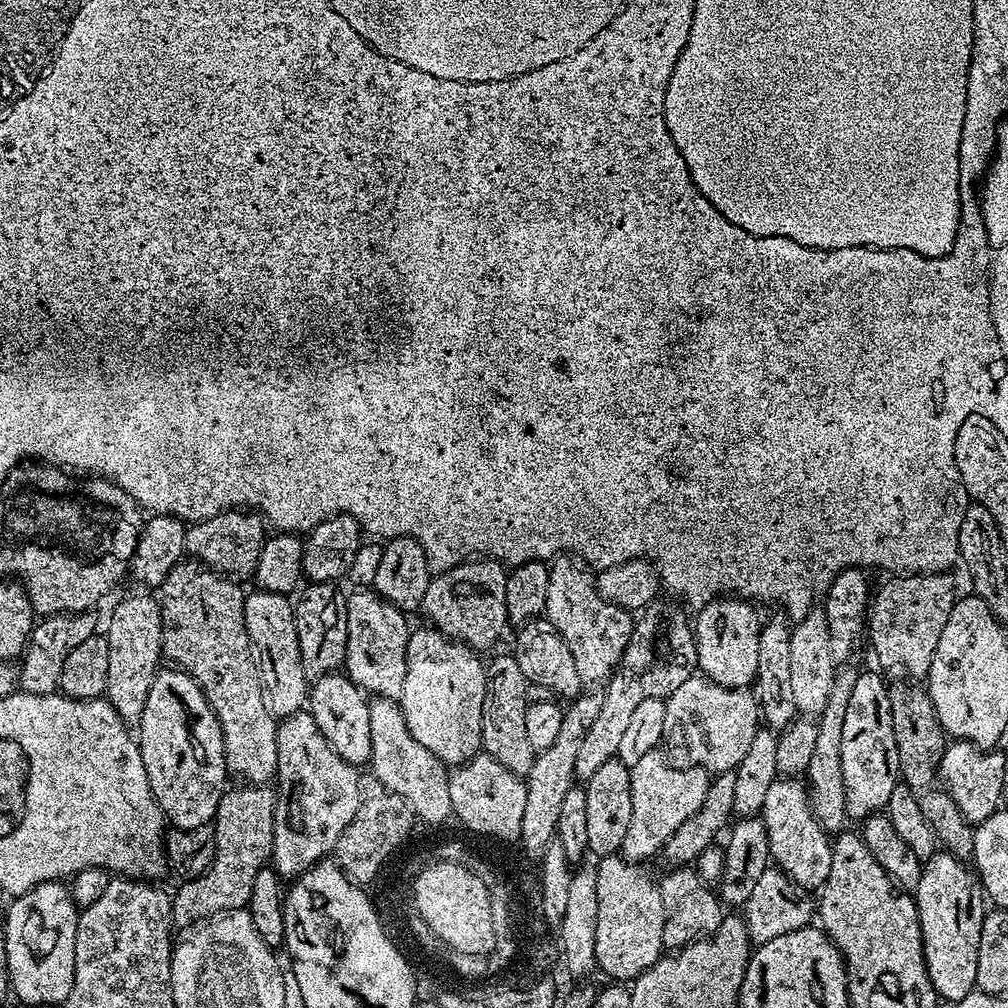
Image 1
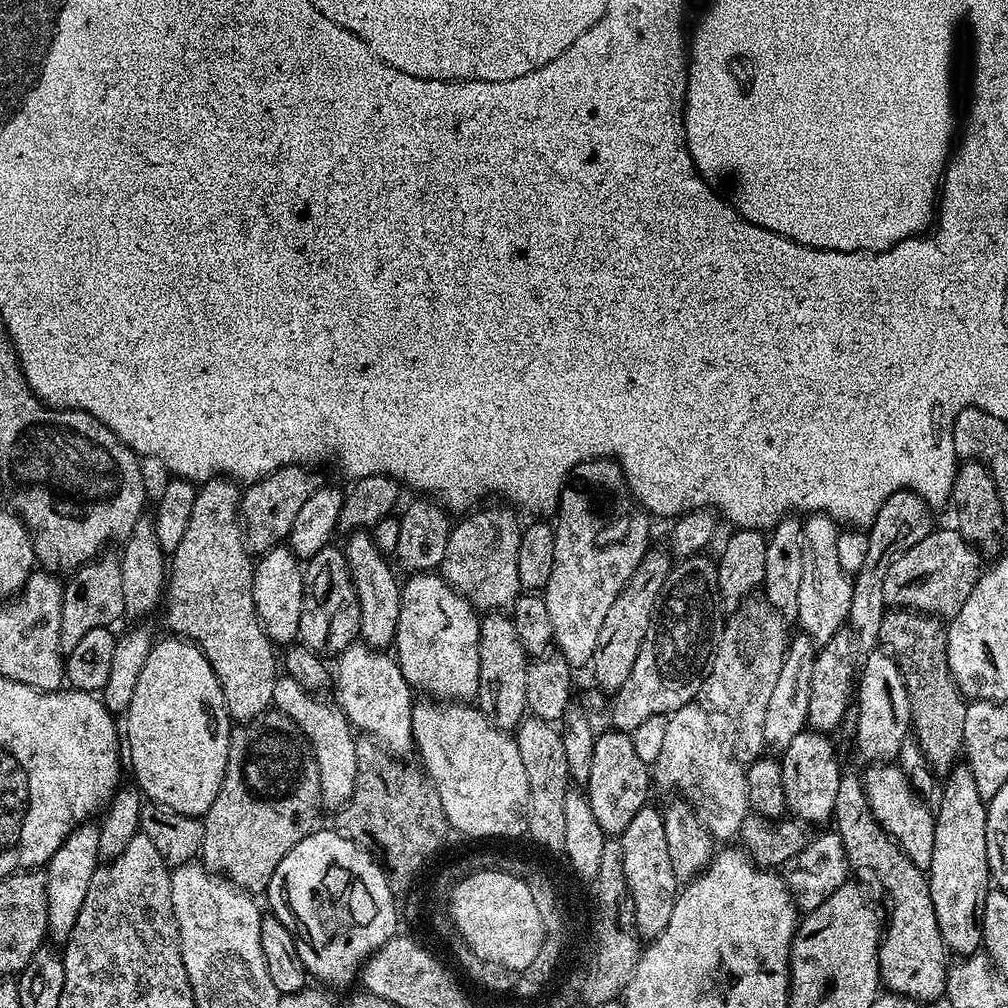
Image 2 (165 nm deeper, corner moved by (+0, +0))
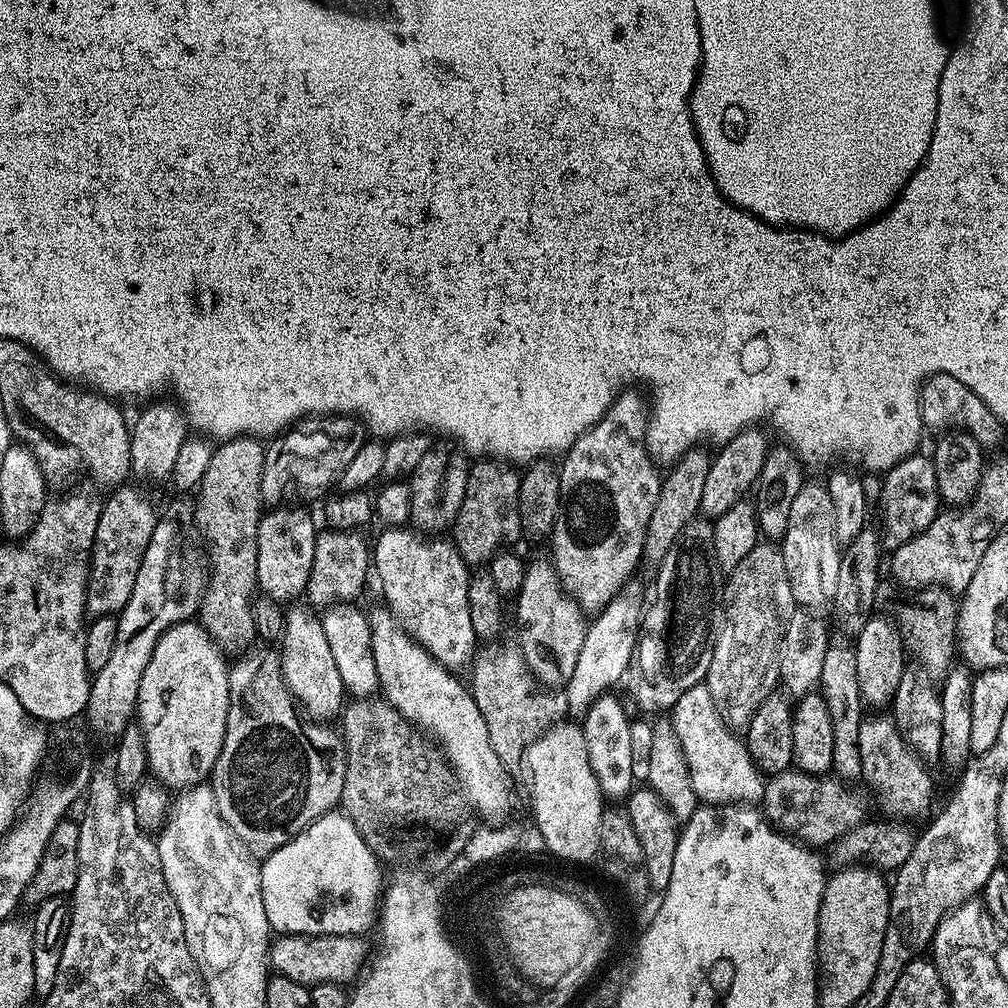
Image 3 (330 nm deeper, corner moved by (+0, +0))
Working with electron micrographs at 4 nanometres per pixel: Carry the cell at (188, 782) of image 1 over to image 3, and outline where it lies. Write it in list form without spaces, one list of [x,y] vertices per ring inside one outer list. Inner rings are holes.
[[[195,619],[184,620],[181,624],[170,626],[162,634],[162,638],[158,638],[158,644],[154,646],[154,652],[150,654],[150,660],[146,662],[146,670],[142,673],[142,682],[138,686],[138,698],[136,699],[136,716],[142,734],[145,738],[146,754],[148,755],[148,771],[155,779],[168,790],[183,790],[192,788],[195,784],[203,784],[211,777],[212,767],[218,758],[218,754],[222,750],[222,738],[226,734],[226,714],[228,713],[228,670],[229,665],[224,664],[226,659],[225,653],[210,638],[208,631]]]

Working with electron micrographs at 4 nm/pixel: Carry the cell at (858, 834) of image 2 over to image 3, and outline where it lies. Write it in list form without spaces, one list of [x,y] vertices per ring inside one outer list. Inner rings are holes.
[[[836,635],[831,637],[826,658],[822,661],[822,678],[818,690],[824,697],[826,706],[830,709],[830,718],[834,722],[834,758],[831,771],[840,778],[859,777],[862,754],[859,750],[858,730],[862,730],[866,705],[858,686],[858,658],[851,639],[843,640]]]

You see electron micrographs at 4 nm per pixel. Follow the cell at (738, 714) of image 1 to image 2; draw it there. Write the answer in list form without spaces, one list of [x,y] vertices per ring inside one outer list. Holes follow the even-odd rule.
[[[745,598],[731,611],[718,632],[716,653],[704,677],[702,700],[713,713],[721,712],[736,723],[736,744],[741,748],[738,756],[745,765],[750,765],[760,759],[766,748],[762,734],[766,706],[782,671],[790,636],[786,634],[784,617],[763,598]]]

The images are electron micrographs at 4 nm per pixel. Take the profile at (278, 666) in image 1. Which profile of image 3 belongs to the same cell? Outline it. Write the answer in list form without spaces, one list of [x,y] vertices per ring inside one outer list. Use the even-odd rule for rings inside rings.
[[[272,506],[263,513],[258,526],[258,562],[256,582],[259,591],[277,602],[292,602],[305,591],[314,566],[314,542],[318,527],[304,508]]]

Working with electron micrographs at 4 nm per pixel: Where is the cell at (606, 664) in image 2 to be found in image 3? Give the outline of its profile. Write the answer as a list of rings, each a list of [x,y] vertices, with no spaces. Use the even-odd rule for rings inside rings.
[[[693,450],[680,457],[671,467],[672,472],[663,477],[658,494],[658,502],[654,506],[654,514],[650,514],[650,526],[644,539],[643,559],[649,560],[652,566],[659,566],[666,558],[670,546],[680,537],[680,532],[689,521],[697,519],[698,509],[702,502],[702,490],[705,489],[707,471],[710,470],[712,459],[704,450]]]

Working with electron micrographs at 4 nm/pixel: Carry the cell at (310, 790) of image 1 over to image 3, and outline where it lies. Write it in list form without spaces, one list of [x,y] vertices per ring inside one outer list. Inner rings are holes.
[[[304,602],[293,603],[289,608],[292,609],[284,612],[284,635],[278,641],[282,678],[292,691],[297,705],[311,719],[317,722],[332,722],[335,716],[337,719],[341,715],[346,703],[342,674],[338,674],[334,654],[330,654],[320,616]]]

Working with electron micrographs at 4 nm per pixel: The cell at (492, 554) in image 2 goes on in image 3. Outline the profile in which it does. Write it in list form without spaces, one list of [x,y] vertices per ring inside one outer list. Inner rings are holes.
[[[484,458],[469,467],[466,498],[462,498],[462,506],[450,529],[451,543],[456,545],[465,564],[487,565],[488,561],[507,545],[504,544],[507,540],[514,539],[518,534],[521,535],[518,514],[519,485],[517,469],[507,463]]]

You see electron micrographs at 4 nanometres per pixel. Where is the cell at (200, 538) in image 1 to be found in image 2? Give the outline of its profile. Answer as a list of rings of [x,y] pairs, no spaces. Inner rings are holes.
[[[291,464],[249,483],[243,489],[240,498],[240,519],[247,547],[253,553],[269,552],[271,548],[279,548],[287,541],[294,526],[294,518],[298,518],[298,510],[302,510],[306,498],[310,498],[310,494],[314,494],[318,486],[318,480],[308,472],[311,471],[307,467]]]

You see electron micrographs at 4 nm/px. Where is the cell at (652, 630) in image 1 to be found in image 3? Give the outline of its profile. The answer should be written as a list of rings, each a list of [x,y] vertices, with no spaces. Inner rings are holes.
[[[708,518],[689,521],[658,566],[657,572],[660,573],[656,576],[656,597],[643,613],[640,636],[636,640],[636,653],[632,656],[632,664],[626,677],[633,702],[644,712],[667,713],[676,707],[678,698],[682,698],[686,690],[707,681],[710,662],[714,658],[714,650],[726,622],[726,568],[718,562],[718,554],[714,550],[712,525],[713,521]]]

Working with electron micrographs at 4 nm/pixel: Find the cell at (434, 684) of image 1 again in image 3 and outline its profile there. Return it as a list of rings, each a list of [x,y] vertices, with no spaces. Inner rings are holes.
[[[408,526],[385,527],[383,531],[376,544],[374,540],[374,576],[380,579],[380,588],[384,591],[383,603],[392,611],[404,631],[419,642],[439,664],[449,670],[457,670],[464,663],[465,667],[473,659],[478,646],[468,605],[469,565],[460,557],[456,545],[447,539],[429,538]]]

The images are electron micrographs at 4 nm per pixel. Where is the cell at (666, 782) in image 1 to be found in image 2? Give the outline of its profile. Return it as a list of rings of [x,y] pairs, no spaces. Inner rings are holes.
[[[696,707],[679,708],[668,716],[662,754],[658,754],[654,765],[654,780],[664,788],[677,788],[680,791],[677,793],[692,805],[713,841],[728,842],[738,836],[742,820],[750,813],[746,768],[739,759],[731,760],[724,753],[712,729],[713,717],[703,707]]]

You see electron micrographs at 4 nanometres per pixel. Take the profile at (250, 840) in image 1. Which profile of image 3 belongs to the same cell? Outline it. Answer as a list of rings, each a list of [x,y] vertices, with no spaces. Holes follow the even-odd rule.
[[[249,646],[235,657],[236,661],[231,661],[228,670],[228,713],[226,714],[226,734],[222,738],[222,750],[218,754],[218,758],[212,767],[210,783],[212,793],[214,794],[214,802],[218,802],[218,814],[222,818],[222,822],[226,822],[226,826],[230,826],[234,830],[239,830],[238,835],[248,848],[248,851],[257,857],[263,858],[271,854],[274,850],[278,850],[282,846],[286,846],[286,842],[290,842],[302,830],[306,830],[318,818],[322,818],[325,814],[333,811],[339,805],[342,798],[342,788],[346,782],[346,754],[344,753],[344,741],[341,733],[336,732],[324,722],[317,722],[311,718],[305,718],[301,709],[296,703],[296,699],[292,697],[292,691],[286,686],[286,682],[282,678],[282,670],[280,669],[280,658],[277,649],[272,646],[260,646],[264,648],[256,648],[257,646]]]

